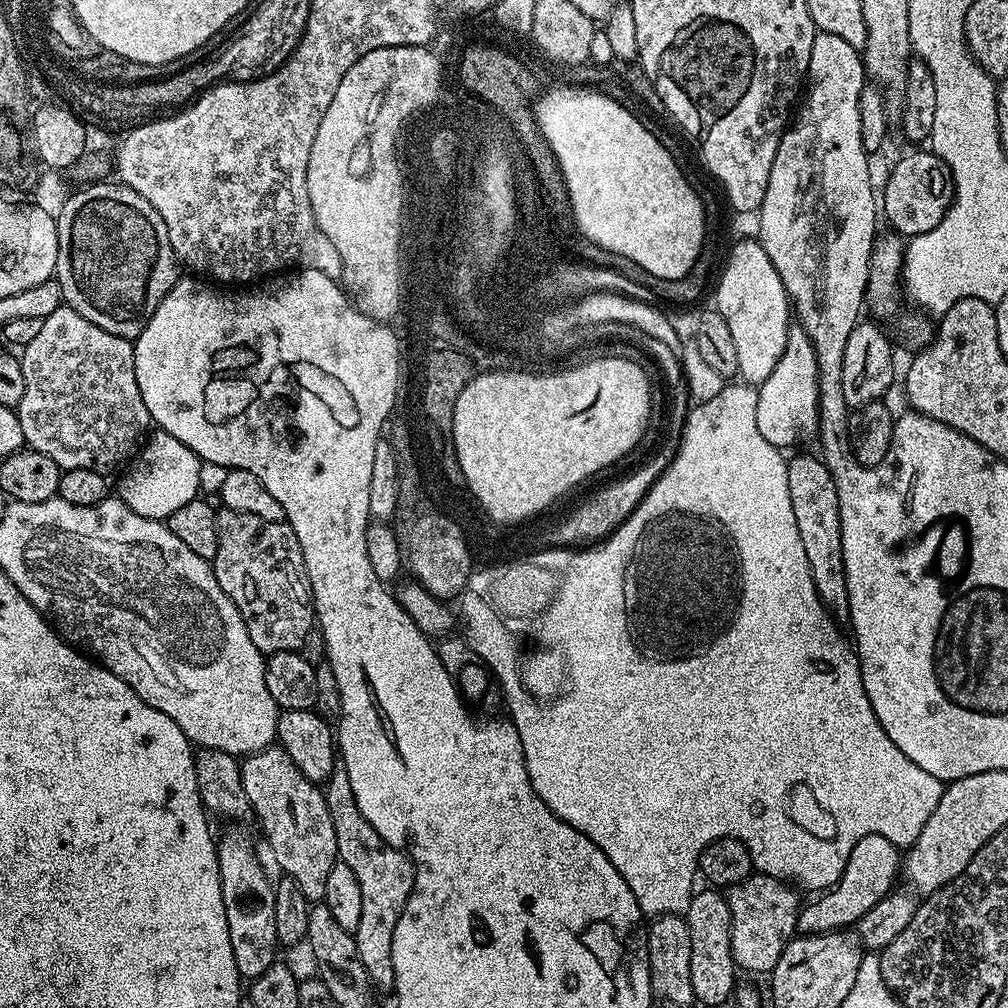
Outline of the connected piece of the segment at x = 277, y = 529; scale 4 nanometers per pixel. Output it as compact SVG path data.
M221 507L216 514L218 526L218 550L210 561L218 586L234 602L246 622L250 642L265 654L275 652L300 652L308 640L308 631L314 628L312 587L308 585L308 571L302 558L302 546L298 546L298 534L284 520L267 520L254 514L235 512Z

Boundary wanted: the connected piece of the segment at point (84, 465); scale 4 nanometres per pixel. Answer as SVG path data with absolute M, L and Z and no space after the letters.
M61 306L58 310L54 310L54 314L42 320L42 330L22 349L19 362L22 366L24 389L22 390L22 402L16 405L14 411L22 426L24 443L38 454L46 454L46 458L54 458L54 462L62 470L94 470L108 474L111 473L111 468L118 467L120 463L123 465L129 459L130 454L135 453L145 443L152 419L146 410L146 402L142 402L142 390L138 390L138 378L134 374L133 341L122 338L118 334L110 334L102 330L102 326L94 326L94 322L82 318L82 314L78 314L73 308Z

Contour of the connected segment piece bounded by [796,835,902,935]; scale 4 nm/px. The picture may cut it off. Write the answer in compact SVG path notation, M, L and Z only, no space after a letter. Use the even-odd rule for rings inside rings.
M867 835L861 841L856 842L854 848L847 858L846 869L840 876L840 880L833 885L822 896L805 907L799 909L796 918L796 930L799 935L816 935L818 933L828 933L847 929L854 926L857 921L867 914L874 905L884 899L885 896L893 889L896 876L898 878L902 866L902 854L898 847L890 842L884 835Z

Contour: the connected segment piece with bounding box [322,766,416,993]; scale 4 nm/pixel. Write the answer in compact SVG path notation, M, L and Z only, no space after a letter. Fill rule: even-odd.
M337 766L330 774L322 791L330 810L330 822L334 822L339 863L350 866L350 870L358 874L358 886L362 886L362 919L358 921L354 933L358 958L368 972L371 987L377 993L391 993L396 986L392 957L394 926L398 926L398 918L412 893L416 865L405 852L400 852L385 842L378 830L374 830L374 826L370 826L370 822L362 818L362 810L358 810L358 802L354 802L354 790L343 766Z

